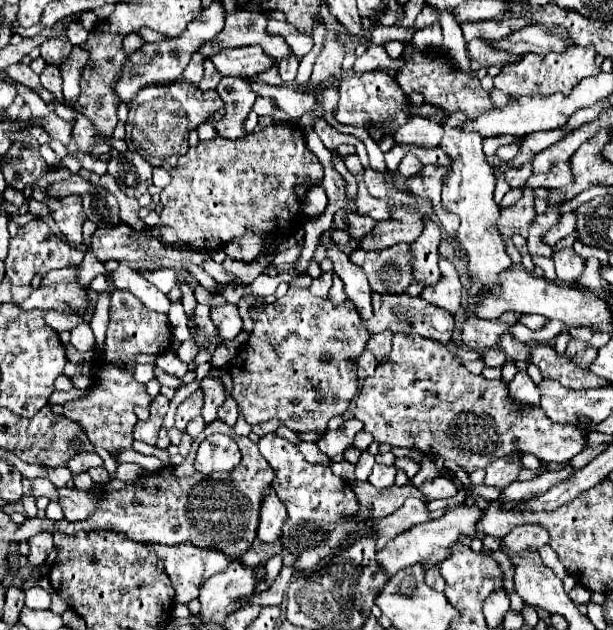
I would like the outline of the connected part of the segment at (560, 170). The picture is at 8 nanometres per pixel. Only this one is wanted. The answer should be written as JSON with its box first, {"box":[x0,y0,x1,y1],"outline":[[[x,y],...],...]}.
{"box":[527,163,571,189],"outline":[[[567,163],[553,165],[547,173],[533,173],[527,179],[527,189],[539,187],[565,187],[571,185],[571,167]]]}

